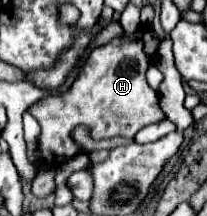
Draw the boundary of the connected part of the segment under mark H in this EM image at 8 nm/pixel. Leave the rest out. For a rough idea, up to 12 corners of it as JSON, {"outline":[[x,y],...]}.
{"outline":[[158,42],[92,50],[70,92],[30,106],[42,166],[164,118],[146,70]]}

